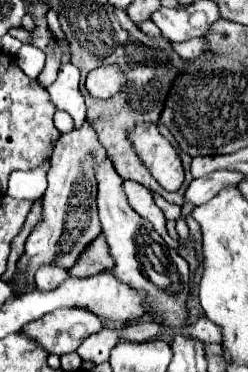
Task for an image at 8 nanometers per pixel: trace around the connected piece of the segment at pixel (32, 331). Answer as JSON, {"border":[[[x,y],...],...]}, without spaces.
{"border":[[[56,309],[46,313],[42,319],[32,321],[24,327],[24,331],[36,339],[48,353],[64,355],[76,351],[76,347],[92,333],[102,329],[100,317],[88,313],[88,309]]]}

